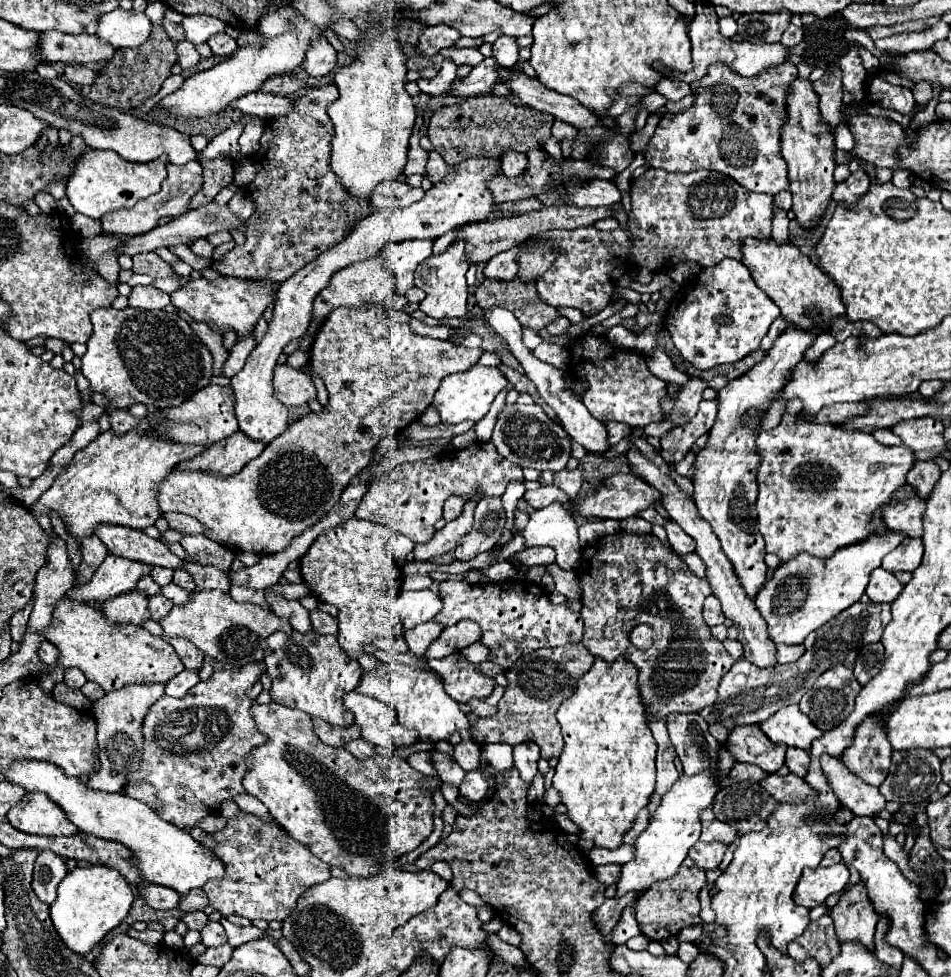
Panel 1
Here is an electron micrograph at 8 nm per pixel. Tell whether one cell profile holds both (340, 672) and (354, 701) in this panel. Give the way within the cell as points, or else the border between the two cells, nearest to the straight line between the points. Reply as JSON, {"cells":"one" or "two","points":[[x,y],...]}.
{"cells":"two","points":[[354,723],[354,715],[352,714],[352,712],[350,712],[350,710],[348,710],[343,705],[342,696],[345,696],[349,691],[356,689]]}

